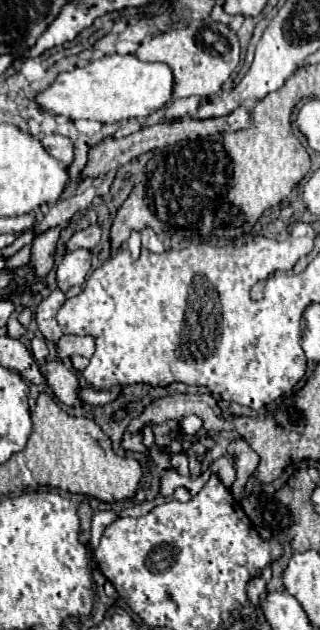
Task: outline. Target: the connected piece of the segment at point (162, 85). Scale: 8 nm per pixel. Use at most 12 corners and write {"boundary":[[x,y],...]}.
{"boundary":[[136,55],[60,73],[36,101],[118,123],[172,101],[174,73]]}

